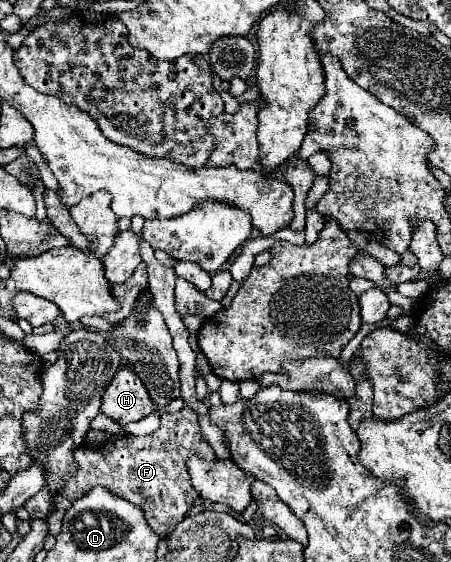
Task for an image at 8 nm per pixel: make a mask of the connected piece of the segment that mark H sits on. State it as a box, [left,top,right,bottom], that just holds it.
[102,368,154,424]

